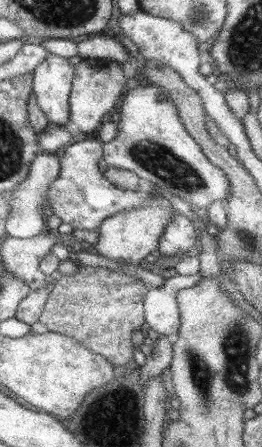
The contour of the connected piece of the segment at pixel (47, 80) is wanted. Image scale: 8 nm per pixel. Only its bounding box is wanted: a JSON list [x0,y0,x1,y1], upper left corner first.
[34,53,75,127]

